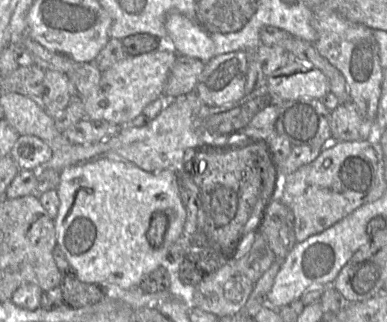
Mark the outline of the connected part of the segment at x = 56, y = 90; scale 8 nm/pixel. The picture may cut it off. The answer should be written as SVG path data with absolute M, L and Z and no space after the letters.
M53 70L44 72L42 100L44 111L51 118L54 119L68 106L72 96L73 88L66 74Z

